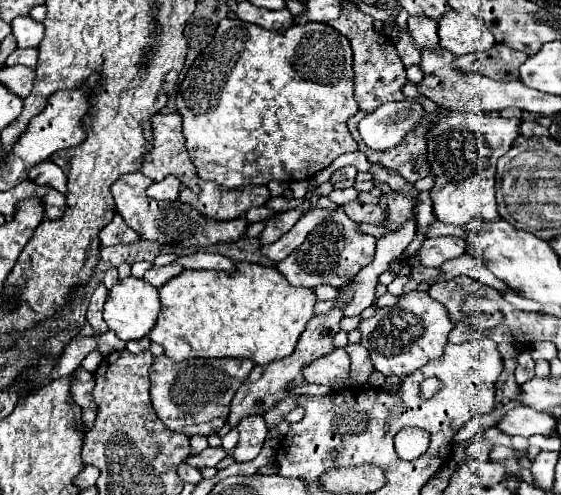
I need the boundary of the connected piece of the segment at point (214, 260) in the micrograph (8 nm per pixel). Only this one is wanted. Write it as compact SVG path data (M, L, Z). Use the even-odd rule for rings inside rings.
M198 251L186 257L180 257L178 263L184 269L220 269L220 271L236 271L236 263L220 253L206 253L206 251Z

